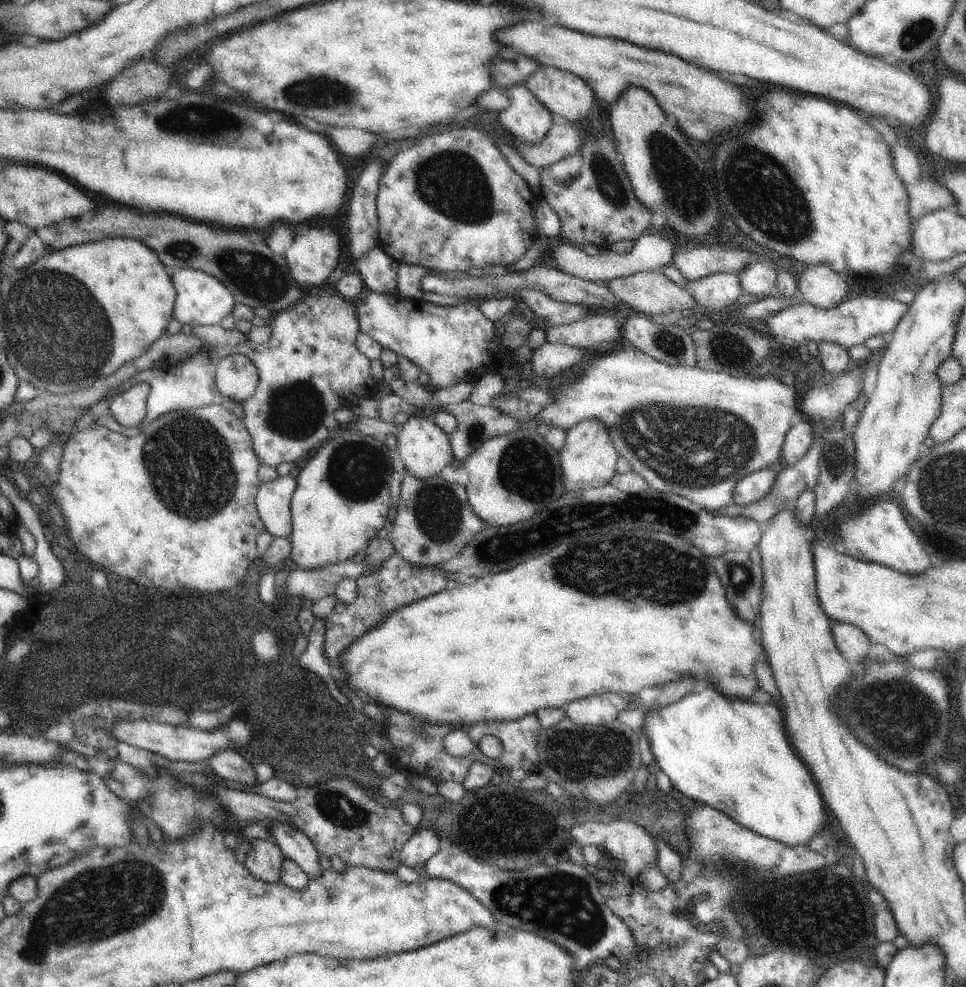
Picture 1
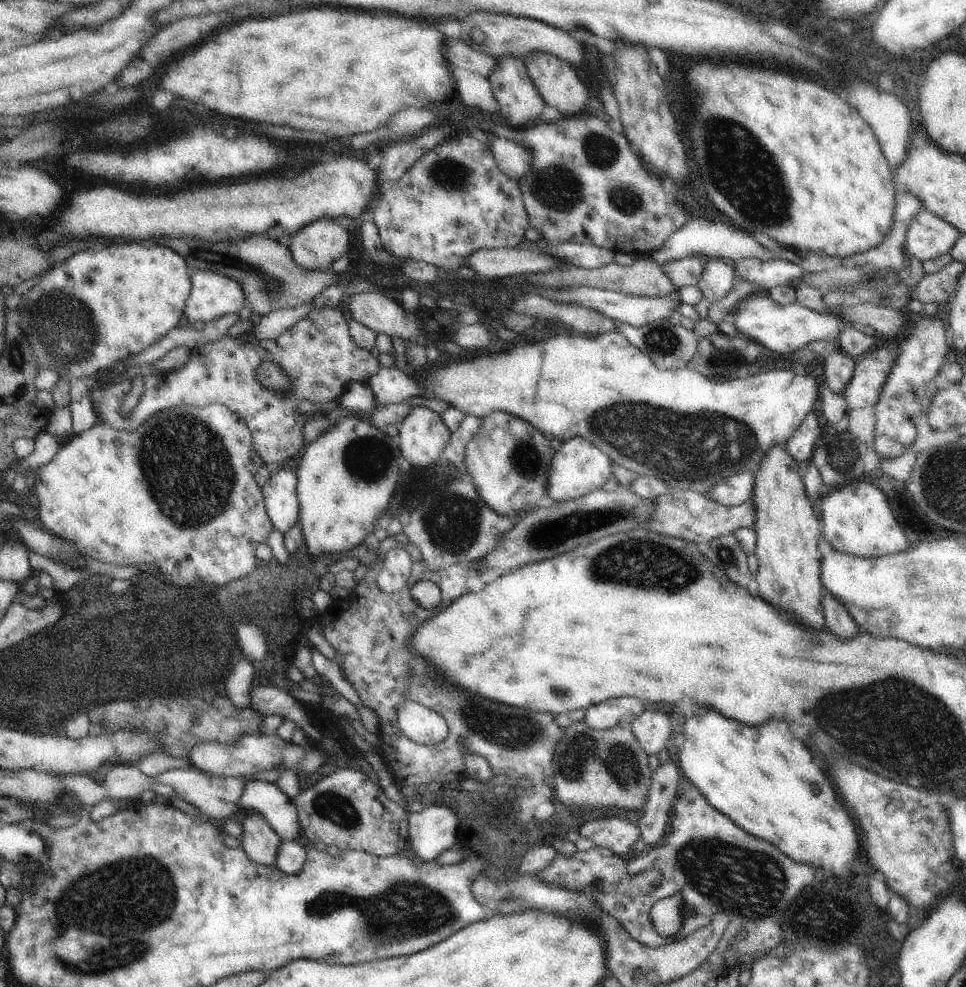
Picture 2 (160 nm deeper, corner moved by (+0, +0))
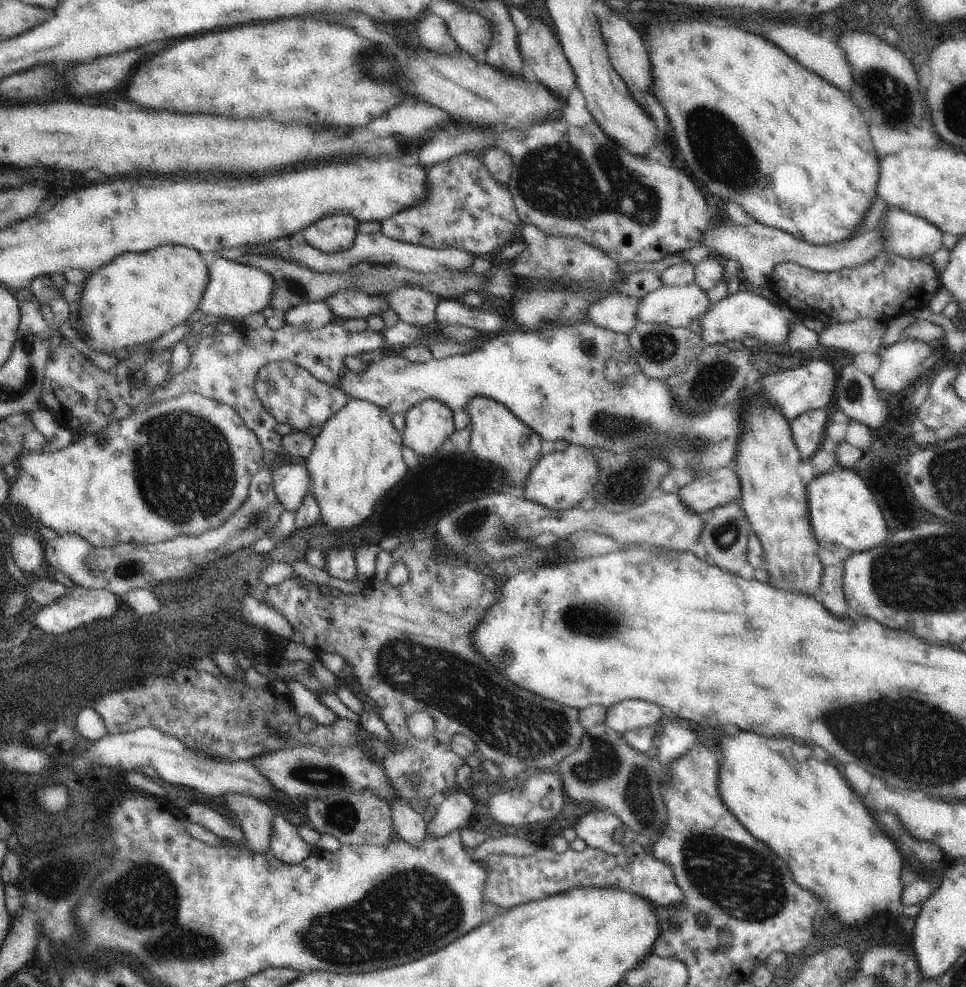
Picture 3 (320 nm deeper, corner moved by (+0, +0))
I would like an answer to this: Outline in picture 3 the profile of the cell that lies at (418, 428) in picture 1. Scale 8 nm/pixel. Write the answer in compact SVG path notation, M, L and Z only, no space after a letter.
M424 400L405 414L403 445L419 456L432 456L455 432L454 411L438 400Z

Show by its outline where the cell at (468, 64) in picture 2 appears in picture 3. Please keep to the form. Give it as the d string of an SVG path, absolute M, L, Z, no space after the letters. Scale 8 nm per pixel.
M426 12L418 22L418 34L422 46L434 52L452 54L456 52L456 42L450 38L446 22L431 12Z

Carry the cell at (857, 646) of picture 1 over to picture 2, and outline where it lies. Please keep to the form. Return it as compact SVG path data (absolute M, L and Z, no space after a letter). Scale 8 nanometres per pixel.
M824 588L822 594L822 606L824 606L824 616L826 616L826 626L828 626L828 630L832 630L836 636L852 638L852 634L858 632L858 624L854 622L852 615L826 588Z

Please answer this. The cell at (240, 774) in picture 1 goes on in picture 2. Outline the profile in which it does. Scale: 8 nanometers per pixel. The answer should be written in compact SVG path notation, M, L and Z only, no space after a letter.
M253 781L248 783L240 800L243 808L254 808L268 819L282 841L296 839L299 829L297 808L291 798L276 783Z

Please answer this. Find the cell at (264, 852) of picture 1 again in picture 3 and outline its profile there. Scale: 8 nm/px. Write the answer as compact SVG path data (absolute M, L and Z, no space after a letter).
M227 793L222 800L238 820L242 838L246 841L245 846L252 853L264 854L270 851L270 834L274 822L270 806L242 793Z

